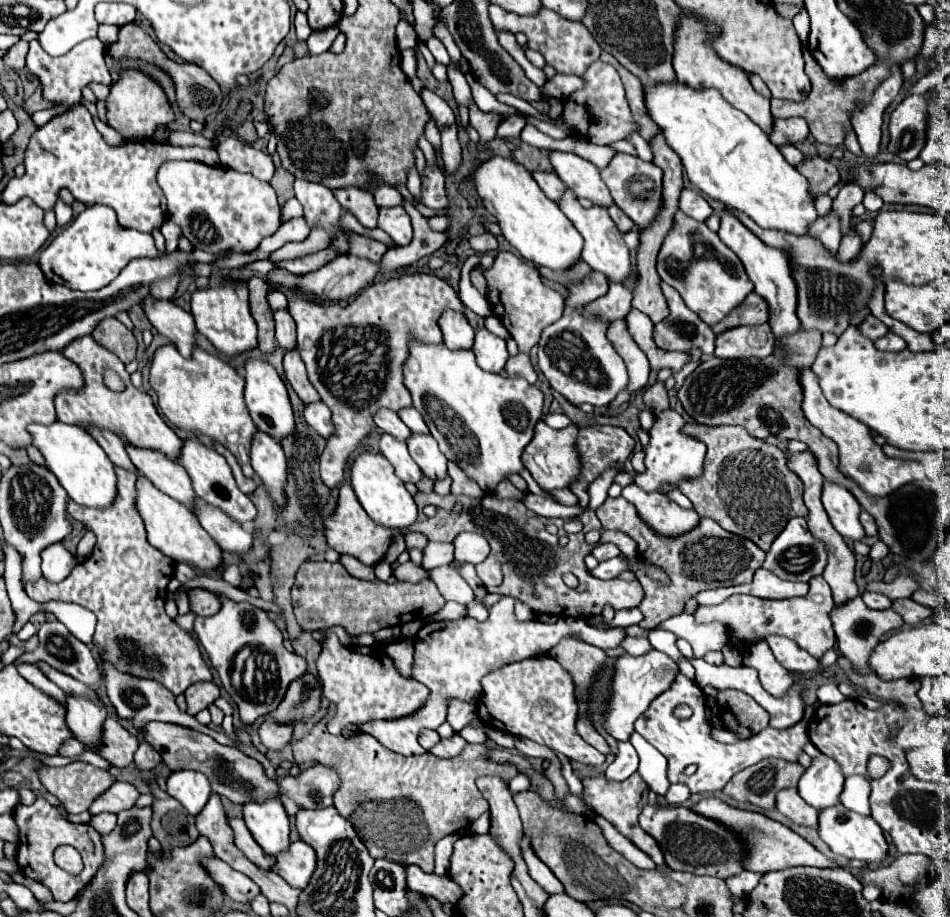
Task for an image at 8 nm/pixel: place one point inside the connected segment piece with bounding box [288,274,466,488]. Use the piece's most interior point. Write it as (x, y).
(354, 354)

